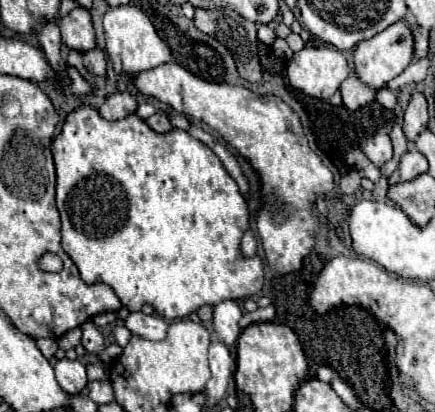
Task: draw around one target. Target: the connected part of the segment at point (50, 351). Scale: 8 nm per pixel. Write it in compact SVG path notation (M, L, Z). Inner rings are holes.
M37 339L37 347L47 359L51 359L57 351L57 341L55 339Z

